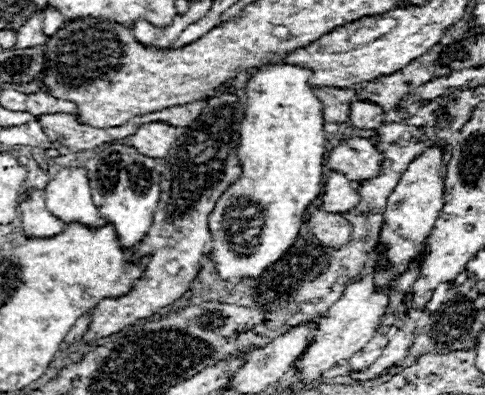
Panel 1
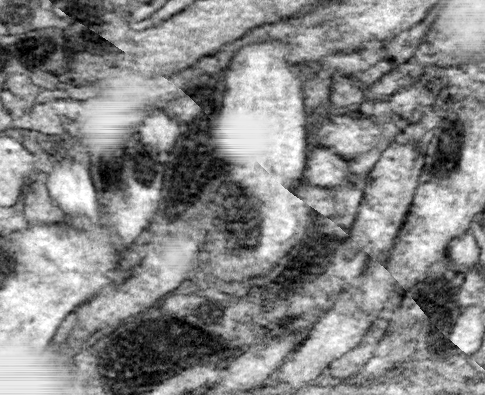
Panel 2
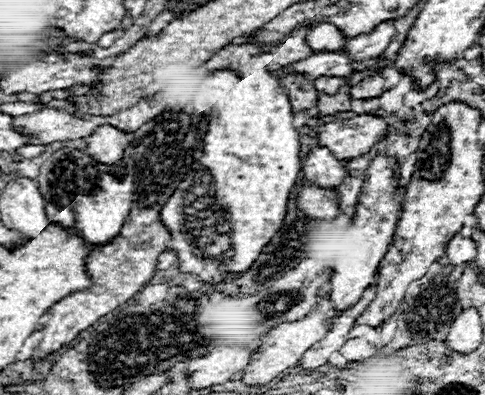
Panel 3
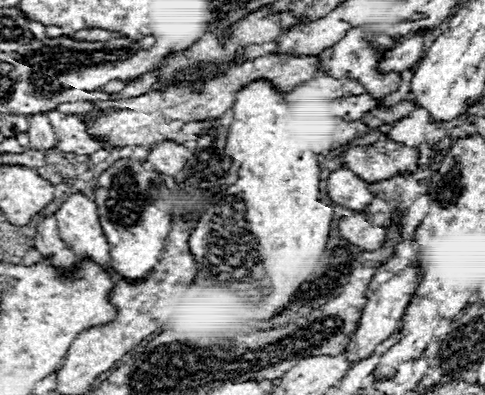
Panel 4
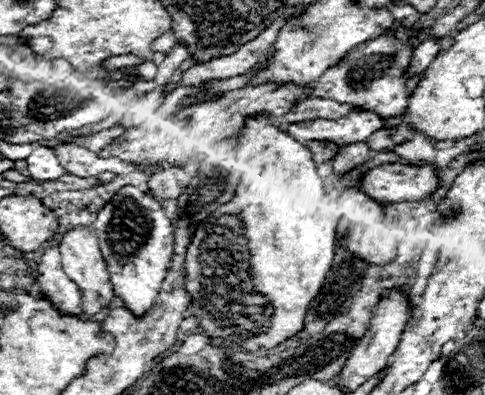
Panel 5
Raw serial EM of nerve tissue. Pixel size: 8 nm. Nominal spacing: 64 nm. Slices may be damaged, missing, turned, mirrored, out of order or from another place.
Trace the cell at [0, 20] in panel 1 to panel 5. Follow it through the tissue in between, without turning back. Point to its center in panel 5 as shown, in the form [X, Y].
[4, 5]

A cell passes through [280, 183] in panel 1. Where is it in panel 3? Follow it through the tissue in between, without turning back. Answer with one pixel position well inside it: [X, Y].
[235, 200]

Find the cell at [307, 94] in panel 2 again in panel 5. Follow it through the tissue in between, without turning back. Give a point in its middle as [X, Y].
[321, 152]

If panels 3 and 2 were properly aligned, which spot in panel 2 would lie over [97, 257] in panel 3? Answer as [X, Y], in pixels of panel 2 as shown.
[122, 264]

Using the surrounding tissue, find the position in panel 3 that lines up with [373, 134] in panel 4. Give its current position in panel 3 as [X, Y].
[354, 113]

